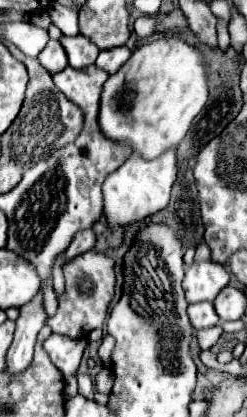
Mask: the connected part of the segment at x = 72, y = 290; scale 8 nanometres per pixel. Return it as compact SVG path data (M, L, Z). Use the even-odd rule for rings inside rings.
M87 250L79 254L75 260L69 260L63 264L65 274L65 292L57 296L57 312L47 318L47 326L53 330L53 334L69 336L69 338L87 338L91 330L101 328L109 304L115 296L115 260L105 256L103 252Z

